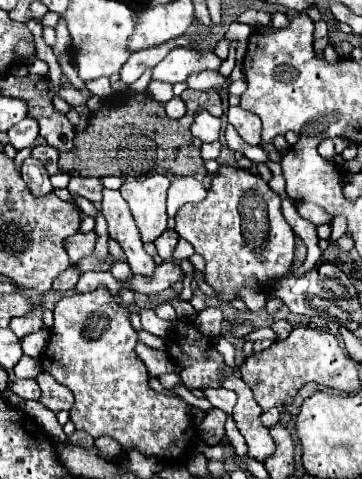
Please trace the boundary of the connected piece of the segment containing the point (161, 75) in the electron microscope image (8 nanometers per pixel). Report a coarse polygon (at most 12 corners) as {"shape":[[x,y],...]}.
{"shape":[[174,48],[154,70],[162,82],[218,70],[214,52]]}

